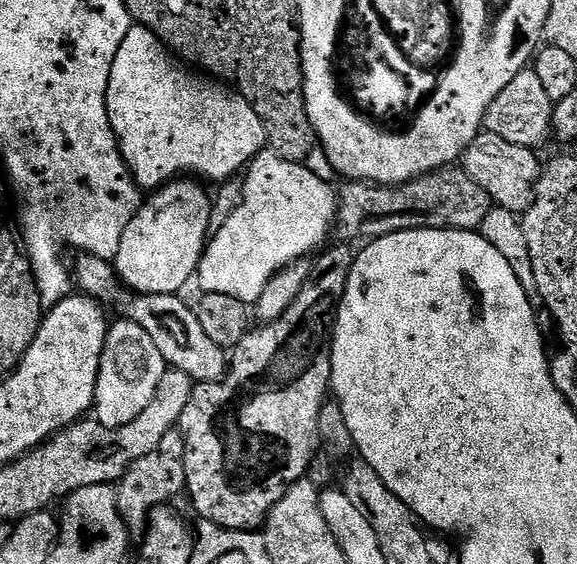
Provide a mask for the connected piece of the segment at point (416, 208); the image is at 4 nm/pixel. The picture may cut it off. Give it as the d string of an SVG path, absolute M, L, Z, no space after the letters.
M444 167L441 169L435 169L432 173L425 173L422 177L415 177L411 181L406 181L400 185L376 185L369 181L353 181L348 180L347 185L342 190L338 190L338 213L335 216L335 224L333 228L334 236L343 243L355 243L358 237L362 239L374 239L377 237L384 237L390 233L396 233L402 229L469 229L472 231L478 230L479 224L485 219L485 215L489 215L489 211L493 208L493 202L491 197L484 189L477 187L477 183L473 183L473 179L465 172L461 167Z

